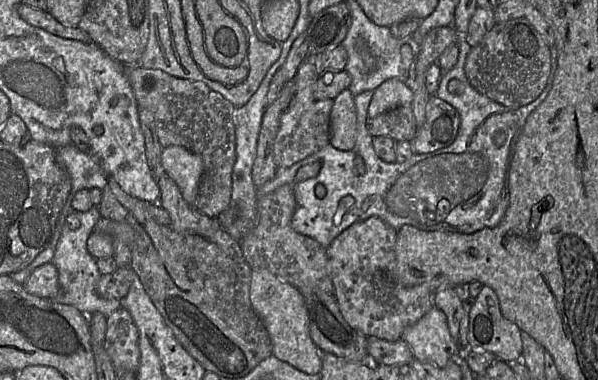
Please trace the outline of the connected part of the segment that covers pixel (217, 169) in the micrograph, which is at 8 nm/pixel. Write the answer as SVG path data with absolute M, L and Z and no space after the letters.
M125 65L125 73L138 106L153 113L162 147L182 146L201 157L203 173L194 207L216 218L231 203L232 171L236 161L235 106L201 81L174 77L140 65Z

